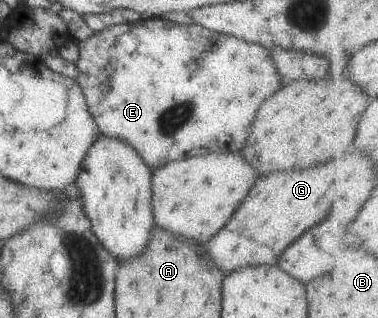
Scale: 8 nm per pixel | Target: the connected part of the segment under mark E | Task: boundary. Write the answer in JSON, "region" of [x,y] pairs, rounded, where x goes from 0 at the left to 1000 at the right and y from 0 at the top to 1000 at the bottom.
{"region":[[[389,57],[362,63],[362,69],[336,69],[304,82],[283,82],[225,119],[220,132],[204,132],[209,176],[198,189],[196,208],[204,214],[204,245],[198,258],[214,277],[225,330],[230,333],[238,365],[246,371],[259,415],[267,428],[304,434],[315,447],[331,447],[347,459],[362,491],[389,528],[423,528],[447,509],[503,497],[511,491],[540,491],[548,484],[590,484],[601,478],[635,478],[643,447],[659,418],[661,381],[669,374],[675,346],[706,311],[743,277],[741,242],[735,239],[722,195],[717,195],[714,157],[701,157],[685,138],[643,132],[611,113],[534,88],[513,72],[489,79],[468,75],[431,57]]]}

